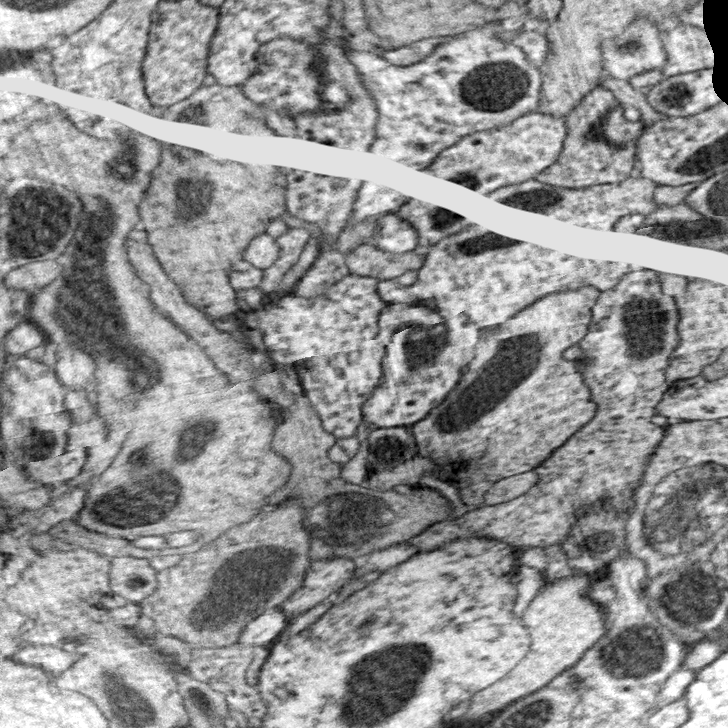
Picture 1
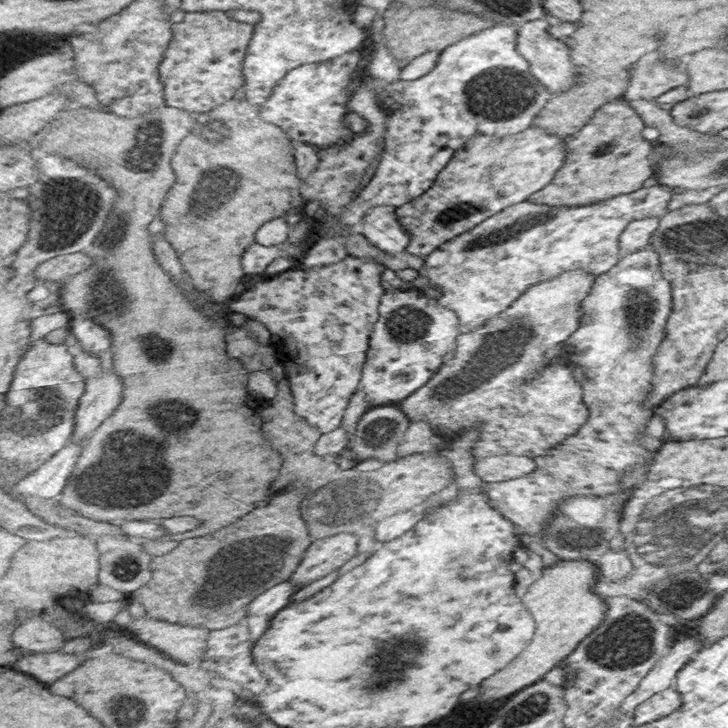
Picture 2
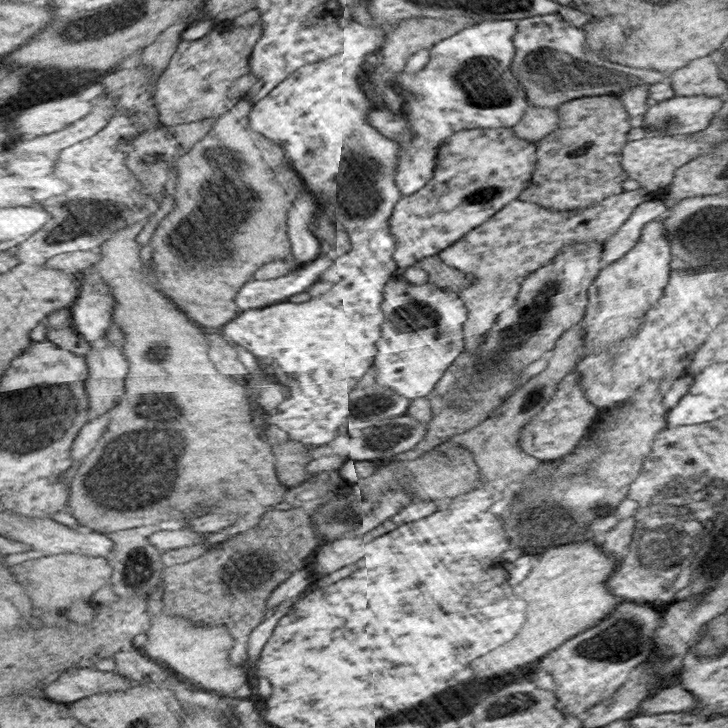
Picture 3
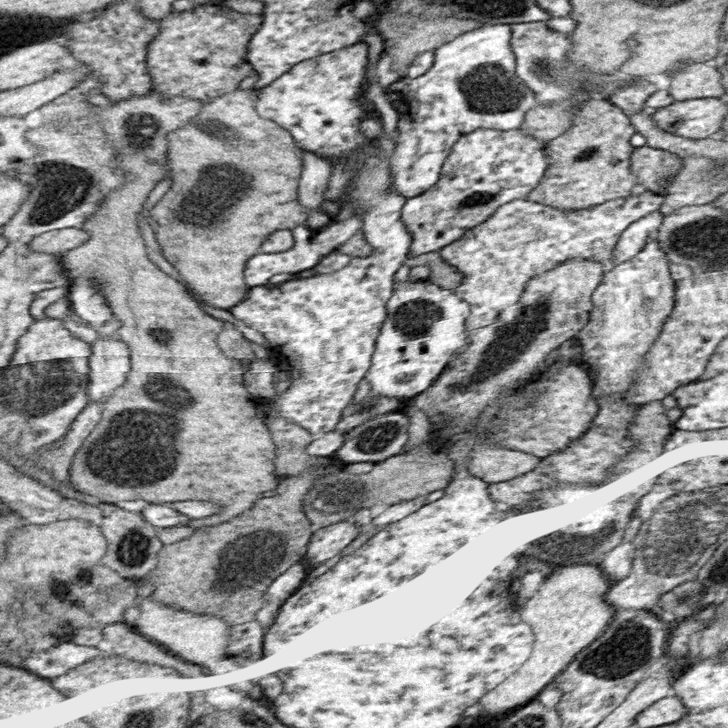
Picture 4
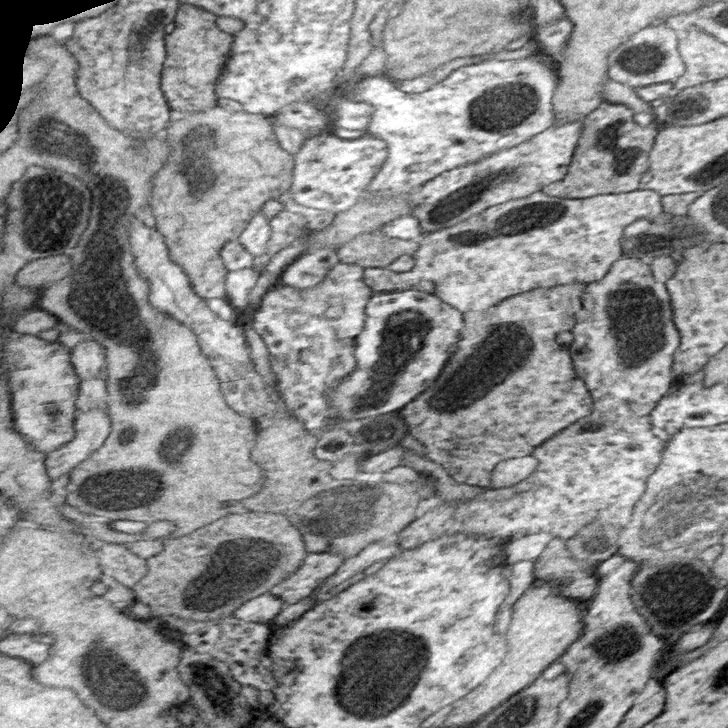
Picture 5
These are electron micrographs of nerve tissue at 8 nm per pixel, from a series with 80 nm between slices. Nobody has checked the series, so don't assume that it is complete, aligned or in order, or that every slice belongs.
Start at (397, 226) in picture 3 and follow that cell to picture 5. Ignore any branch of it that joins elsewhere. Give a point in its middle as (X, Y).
(468, 191)

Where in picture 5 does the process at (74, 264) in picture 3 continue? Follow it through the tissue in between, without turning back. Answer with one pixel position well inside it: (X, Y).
(47, 272)

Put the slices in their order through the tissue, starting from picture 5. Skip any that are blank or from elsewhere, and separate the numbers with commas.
5, 1, 2, 4, 3

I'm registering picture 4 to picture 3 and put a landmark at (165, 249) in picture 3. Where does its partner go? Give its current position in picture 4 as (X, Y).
(167, 226)

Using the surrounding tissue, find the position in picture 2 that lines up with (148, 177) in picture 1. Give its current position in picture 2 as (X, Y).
(170, 166)

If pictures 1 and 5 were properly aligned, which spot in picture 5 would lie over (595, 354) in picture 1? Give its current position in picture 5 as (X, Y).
(589, 345)

